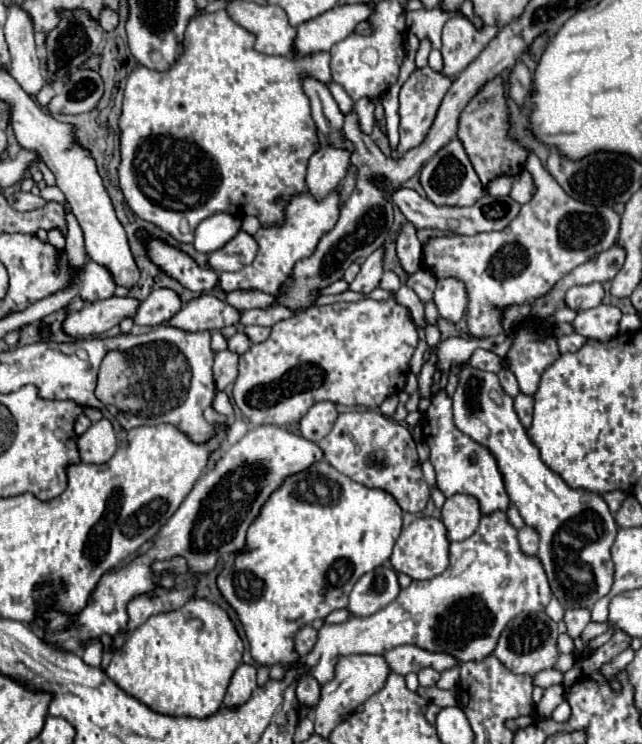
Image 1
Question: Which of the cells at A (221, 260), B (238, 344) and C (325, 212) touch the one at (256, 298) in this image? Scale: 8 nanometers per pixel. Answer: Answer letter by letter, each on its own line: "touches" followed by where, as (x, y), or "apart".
A: apart
B: apart
C: touches (253, 289)

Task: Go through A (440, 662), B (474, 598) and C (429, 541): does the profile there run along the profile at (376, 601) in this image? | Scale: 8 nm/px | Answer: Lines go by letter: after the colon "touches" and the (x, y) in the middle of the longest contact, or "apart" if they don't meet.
A: apart
B: touches (380, 609)
C: touches (392, 567)

